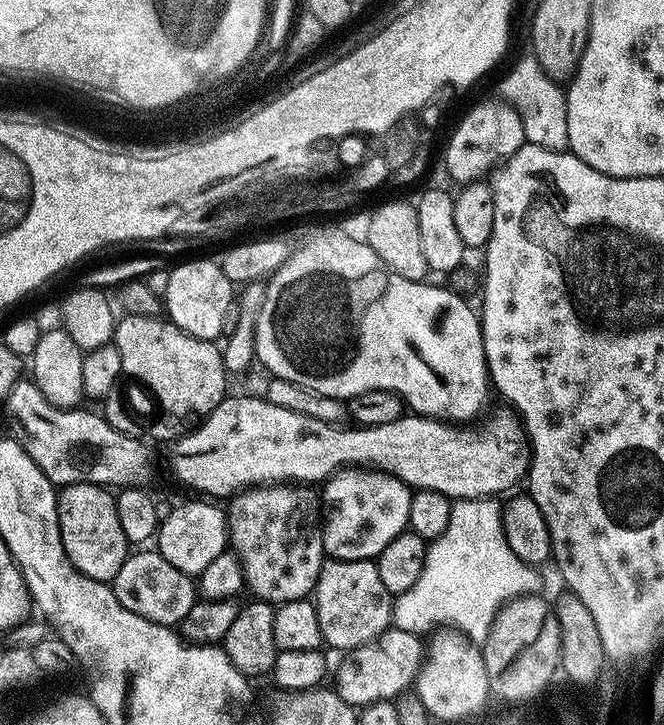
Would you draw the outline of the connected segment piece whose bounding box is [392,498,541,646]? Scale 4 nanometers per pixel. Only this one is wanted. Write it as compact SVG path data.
M496 498L453 503L446 530L428 544L426 562L422 574L418 574L418 582L393 599L392 624L395 628L422 634L424 630L431 631L447 622L463 632L473 644L482 646L500 607L515 596L541 591L540 576L536 573L539 571L522 562L518 554L510 550L510 542L506 542L501 507L501 501Z

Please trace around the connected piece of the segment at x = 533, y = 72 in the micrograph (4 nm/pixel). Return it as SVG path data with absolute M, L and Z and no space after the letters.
M535 58L518 61L501 82L500 92L499 95L511 102L522 118L527 143L537 144L551 152L563 152L568 148L568 102L565 89L541 70Z

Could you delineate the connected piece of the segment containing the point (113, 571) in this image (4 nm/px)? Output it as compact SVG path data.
M65 484L57 491L56 509L58 510L58 526L62 534L62 546L72 565L82 574L95 580L105 582L115 580L118 570L130 555L128 539L126 534L122 534L122 522L118 522L115 495L107 487L99 484Z

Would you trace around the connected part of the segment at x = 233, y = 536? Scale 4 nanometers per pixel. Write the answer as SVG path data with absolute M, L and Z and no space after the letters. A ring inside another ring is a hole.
M268 482L263 486L248 486L227 501L226 519L231 551L240 560L247 591L257 601L279 606L291 600L311 597L316 590L318 574L325 562L322 516L318 511L318 496L311 487L296 482Z

